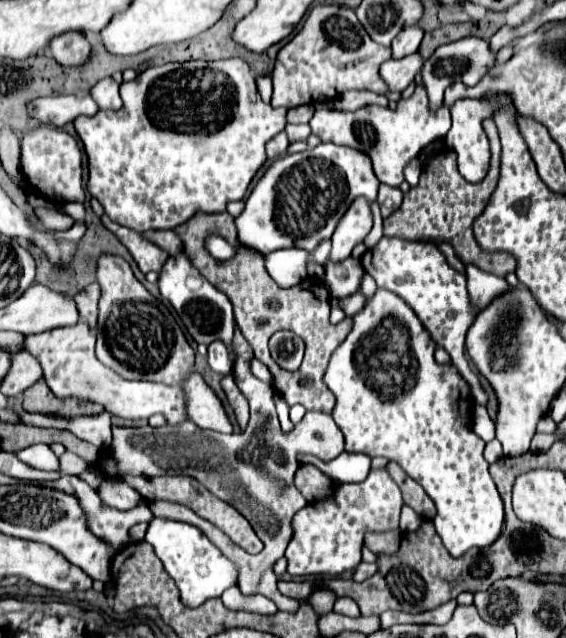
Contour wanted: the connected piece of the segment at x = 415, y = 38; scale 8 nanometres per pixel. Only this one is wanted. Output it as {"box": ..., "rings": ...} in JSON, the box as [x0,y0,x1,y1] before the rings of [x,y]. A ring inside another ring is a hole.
{"box":[392,26,424,60],"rings":[[[418,26],[404,28],[404,32],[400,32],[400,36],[396,36],[396,40],[392,40],[392,58],[400,60],[400,58],[406,58],[406,56],[418,52],[422,36],[424,36],[424,32]]]}

